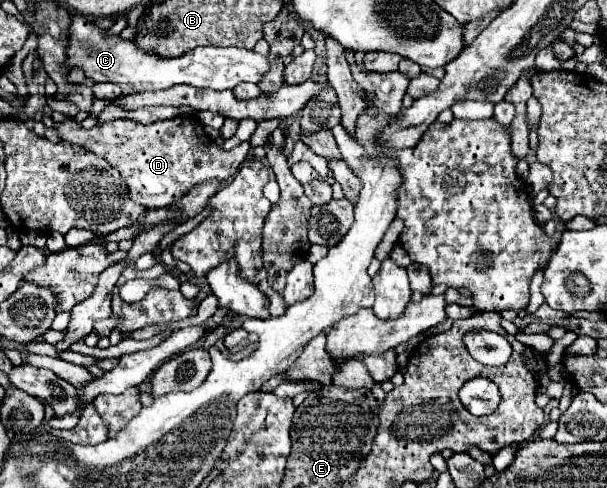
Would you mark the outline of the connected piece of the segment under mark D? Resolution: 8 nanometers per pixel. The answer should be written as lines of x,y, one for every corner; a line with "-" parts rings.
186,116
152,122
148,126
120,118
102,126
94,126
92,130
82,130
80,124
68,120
56,128
62,140
96,152
96,156
112,164
112,168
116,168
126,180
130,200
146,208
166,208
168,204
176,202
188,188
204,180
228,180
238,172
250,150
250,142
242,142
232,150
224,150
220,144
206,136
200,122

